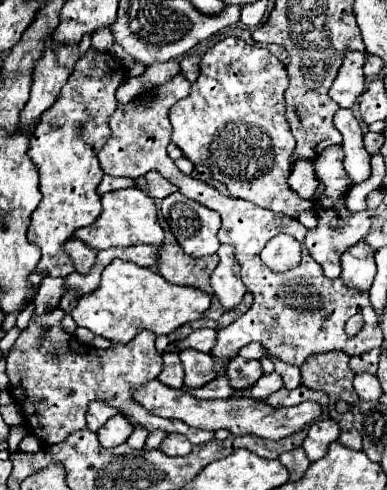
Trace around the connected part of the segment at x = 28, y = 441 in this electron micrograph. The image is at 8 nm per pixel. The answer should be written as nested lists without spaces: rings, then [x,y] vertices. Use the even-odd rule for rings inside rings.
[[[26,434],[20,442],[20,452],[38,452],[42,446],[40,446],[40,440],[36,436],[30,436]]]

